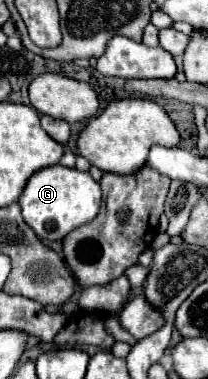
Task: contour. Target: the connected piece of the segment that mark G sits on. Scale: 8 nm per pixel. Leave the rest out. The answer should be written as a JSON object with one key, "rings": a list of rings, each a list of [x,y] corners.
{"rings":[[[45,167],[45,171],[35,171],[33,179],[25,185],[25,191],[19,199],[25,223],[41,239],[63,239],[69,231],[79,225],[85,225],[95,219],[101,207],[101,189],[99,183],[91,177],[89,171],[79,171],[73,167]]]}

